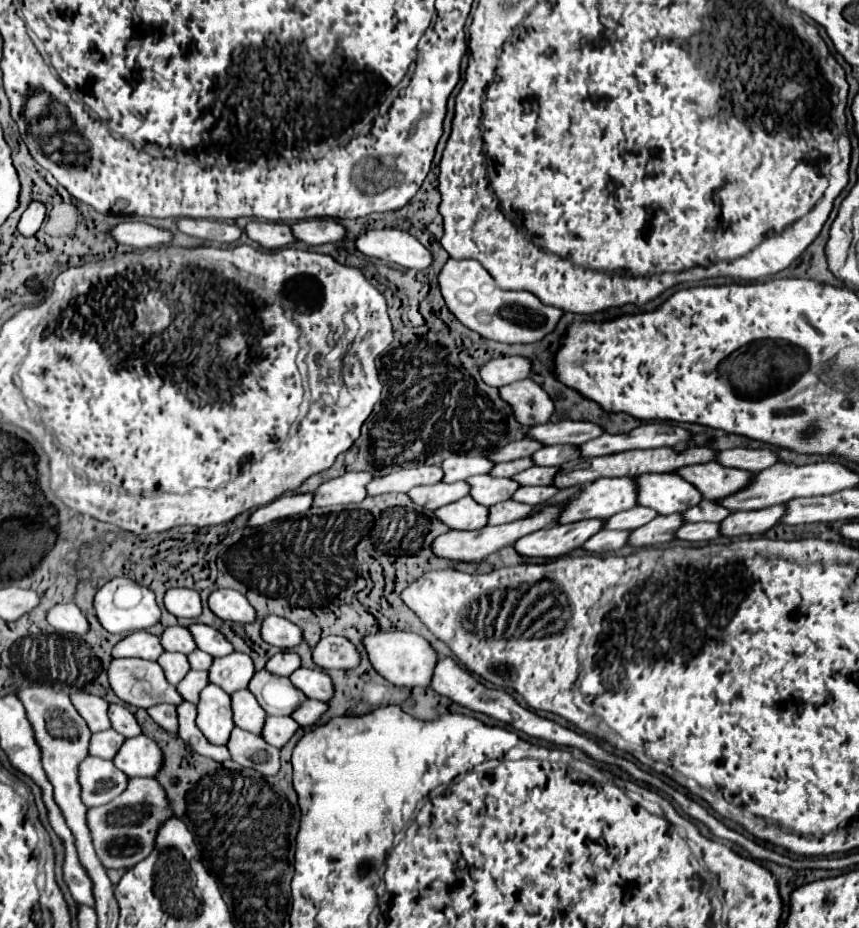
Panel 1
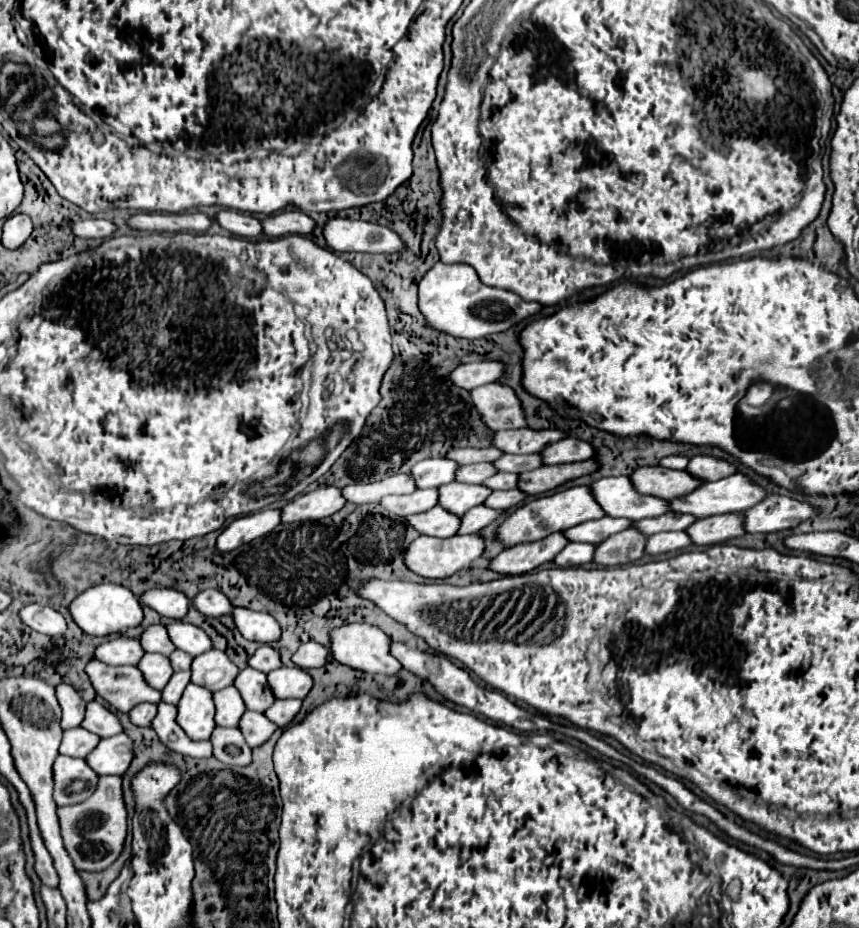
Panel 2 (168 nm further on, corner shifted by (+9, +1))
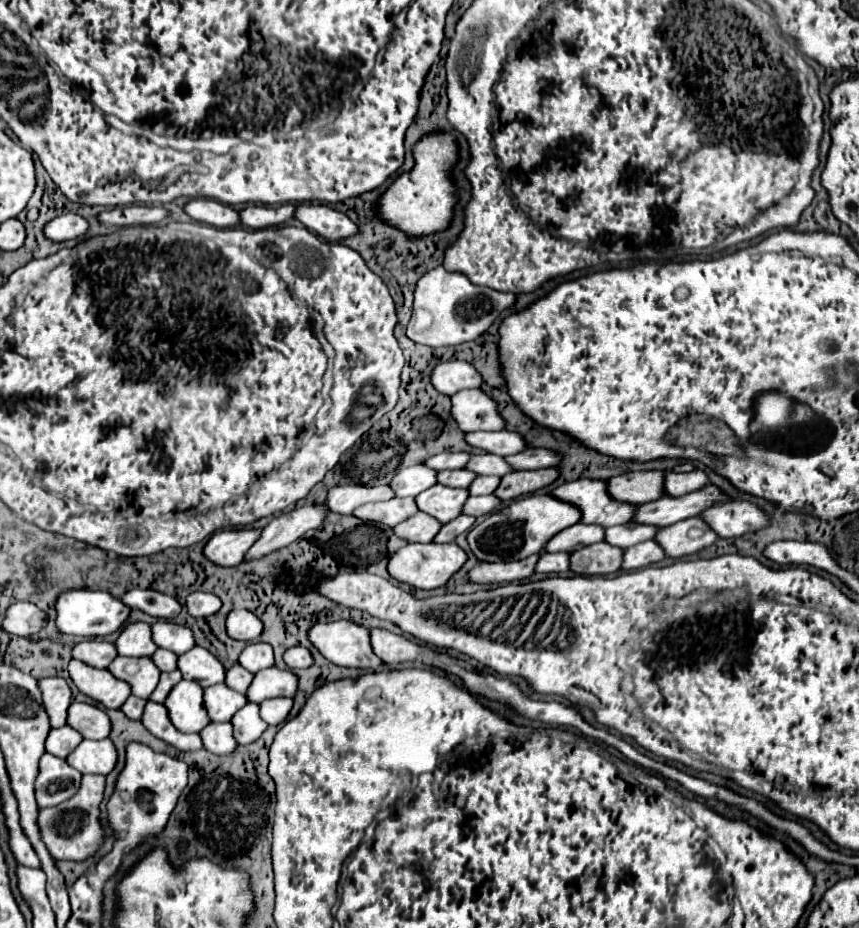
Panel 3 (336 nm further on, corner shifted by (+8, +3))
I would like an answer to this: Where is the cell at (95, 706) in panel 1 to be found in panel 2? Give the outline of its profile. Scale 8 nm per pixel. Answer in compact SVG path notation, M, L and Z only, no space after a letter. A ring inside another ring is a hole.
M58 684L56 698L62 708L62 722L60 722L62 730L80 726L82 716L84 716L84 708L86 708L86 702L80 698L80 694L70 684Z

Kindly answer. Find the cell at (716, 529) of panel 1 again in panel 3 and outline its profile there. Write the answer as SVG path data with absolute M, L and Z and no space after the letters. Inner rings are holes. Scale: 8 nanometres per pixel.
M647 540L643 544L635 544L635 546L627 548L625 558L623 558L623 570L645 568L645 566L661 562L661 560L665 560L663 548L655 540Z

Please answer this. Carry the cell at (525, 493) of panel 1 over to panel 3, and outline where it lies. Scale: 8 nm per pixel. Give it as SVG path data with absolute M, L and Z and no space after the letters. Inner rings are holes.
M495 494L469 496L467 502L465 502L465 506L463 506L463 514L471 514L475 518L481 518L485 514L491 514L499 504L501 504L501 500Z

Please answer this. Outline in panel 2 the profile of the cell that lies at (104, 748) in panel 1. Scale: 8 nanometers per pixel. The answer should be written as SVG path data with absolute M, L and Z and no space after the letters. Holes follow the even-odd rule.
M80 726L70 728L70 730L64 730L58 752L64 756L72 756L72 758L84 758L86 752L94 750L94 744L98 744L98 740L100 740L98 736L94 736L92 732L86 732Z

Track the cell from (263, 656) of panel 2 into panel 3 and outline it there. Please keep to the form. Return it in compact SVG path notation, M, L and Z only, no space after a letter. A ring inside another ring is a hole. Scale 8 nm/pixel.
M257 642L257 644L249 644L241 656L239 656L239 664L243 668L247 668L249 672L259 672L263 668L269 668L275 664L273 660L273 648L263 644L263 642Z

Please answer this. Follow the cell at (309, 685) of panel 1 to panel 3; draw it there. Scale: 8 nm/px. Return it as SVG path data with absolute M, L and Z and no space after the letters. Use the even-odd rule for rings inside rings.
M271 666L255 674L253 684L247 690L247 700L261 704L263 700L277 696L293 698L297 694L297 686L299 686L299 678L291 670L279 670Z

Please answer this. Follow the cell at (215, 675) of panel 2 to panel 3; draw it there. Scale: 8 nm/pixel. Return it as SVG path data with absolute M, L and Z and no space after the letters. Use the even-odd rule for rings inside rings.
M199 646L179 656L179 670L185 680L195 680L203 688L225 680L223 664L209 650L199 648Z

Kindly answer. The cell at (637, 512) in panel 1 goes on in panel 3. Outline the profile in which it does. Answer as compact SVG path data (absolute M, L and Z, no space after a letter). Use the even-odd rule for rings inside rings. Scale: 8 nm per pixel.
M575 524L569 526L567 530L561 530L559 534L555 534L555 538L551 538L551 542L547 542L545 552L571 552L571 550L579 550L579 546L587 546L587 544L595 544L605 540L605 530L603 526L591 526L591 524Z

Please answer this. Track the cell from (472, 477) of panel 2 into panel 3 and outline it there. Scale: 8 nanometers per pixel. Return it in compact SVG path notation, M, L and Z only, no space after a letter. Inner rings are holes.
M443 470L439 472L439 482L445 484L445 486L455 486L455 488L467 488L475 478L477 474L471 474L471 470Z

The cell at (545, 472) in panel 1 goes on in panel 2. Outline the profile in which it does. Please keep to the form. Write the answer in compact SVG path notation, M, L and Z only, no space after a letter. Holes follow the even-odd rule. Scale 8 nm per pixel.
M498 472L492 478L484 480L482 486L490 488L490 490L512 490L512 488L516 488L516 480L518 480L518 476L514 476L514 474Z

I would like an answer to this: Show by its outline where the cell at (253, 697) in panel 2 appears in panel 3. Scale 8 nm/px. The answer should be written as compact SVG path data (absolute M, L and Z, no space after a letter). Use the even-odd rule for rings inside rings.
M235 664L227 670L227 678L225 678L225 684L241 694L247 694L247 686L251 686L251 678L253 674L249 670L243 670L243 666Z

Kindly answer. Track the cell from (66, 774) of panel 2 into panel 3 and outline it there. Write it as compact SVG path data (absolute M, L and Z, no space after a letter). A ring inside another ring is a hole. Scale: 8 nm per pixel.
M43 754L39 762L39 778L35 782L37 802L41 808L57 806L67 798L75 796L81 784L81 774L73 766L67 766L67 760Z

